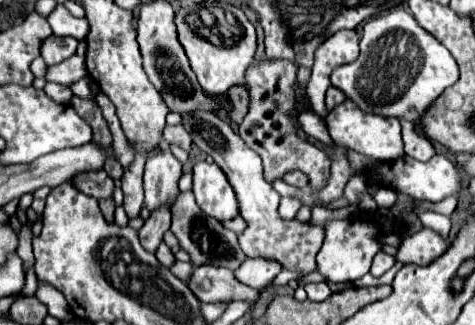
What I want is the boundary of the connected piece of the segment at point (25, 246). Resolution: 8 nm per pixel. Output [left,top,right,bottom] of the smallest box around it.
[18,220,34,270]

